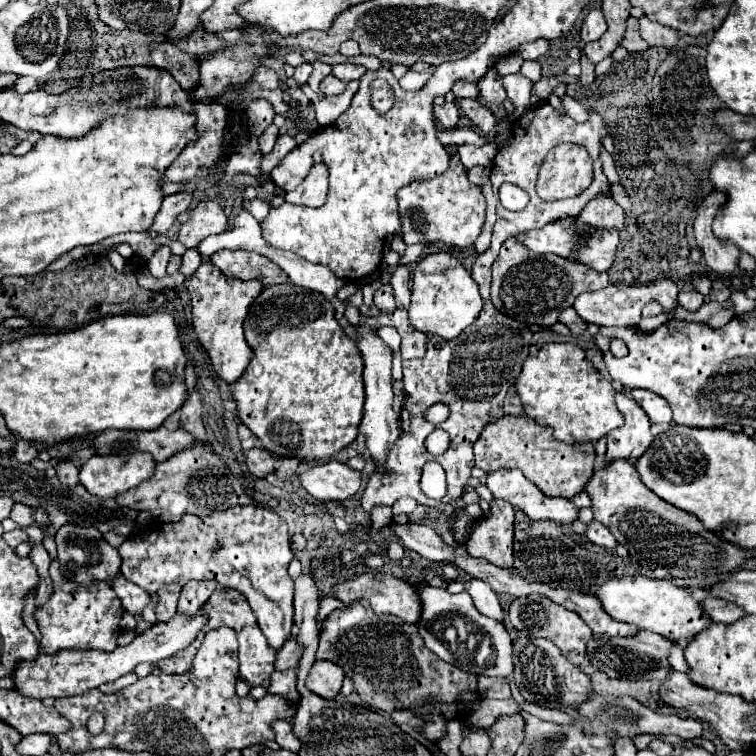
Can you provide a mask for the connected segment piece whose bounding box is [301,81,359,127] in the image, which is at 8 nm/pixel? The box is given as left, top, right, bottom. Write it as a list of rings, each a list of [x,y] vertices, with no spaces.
[[[349,81],[345,87],[345,93],[337,95],[337,97],[319,97],[317,93],[313,93],[309,89],[309,85],[301,85],[301,89],[307,93],[307,97],[313,101],[315,105],[315,113],[317,113],[317,123],[327,127],[331,121],[335,121],[351,103],[351,97],[357,93],[359,81]]]

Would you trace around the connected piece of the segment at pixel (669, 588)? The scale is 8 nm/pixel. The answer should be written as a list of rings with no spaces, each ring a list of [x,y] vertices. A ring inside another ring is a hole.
[[[645,575],[609,577],[597,589],[595,597],[601,603],[603,611],[607,611],[607,615],[611,615],[613,619],[637,625],[639,629],[659,633],[675,641],[687,641],[709,625],[709,619],[701,613],[701,605],[691,597],[691,593],[675,587],[667,579],[649,579]]]

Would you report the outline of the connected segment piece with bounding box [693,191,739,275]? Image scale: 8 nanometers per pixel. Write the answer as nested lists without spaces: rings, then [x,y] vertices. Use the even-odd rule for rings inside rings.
[[[713,191],[697,209],[693,229],[695,229],[697,247],[703,251],[703,259],[707,267],[717,275],[731,275],[733,271],[737,271],[739,251],[733,245],[723,245],[719,239],[715,239],[711,231],[713,217],[721,203],[723,203],[723,193]]]

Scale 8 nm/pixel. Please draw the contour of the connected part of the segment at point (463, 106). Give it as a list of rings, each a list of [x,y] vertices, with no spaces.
[[[461,99],[461,101],[457,101],[457,105],[463,111],[463,115],[471,121],[471,125],[477,127],[481,133],[493,131],[495,117],[485,105],[481,105],[479,101],[471,101],[471,99]]]

